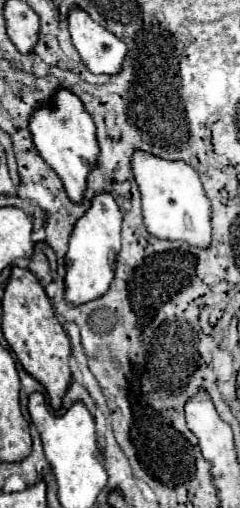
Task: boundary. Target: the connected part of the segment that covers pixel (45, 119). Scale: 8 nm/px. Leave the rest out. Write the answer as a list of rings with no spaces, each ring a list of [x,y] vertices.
[[[59,90],[55,94],[53,106],[43,106],[31,116],[29,128],[31,128],[33,142],[39,150],[39,154],[61,176],[69,200],[81,202],[85,196],[85,190],[87,190],[89,170],[93,166],[97,166],[97,158],[99,158],[95,124],[93,124],[91,116],[85,112],[81,100],[69,90]]]

